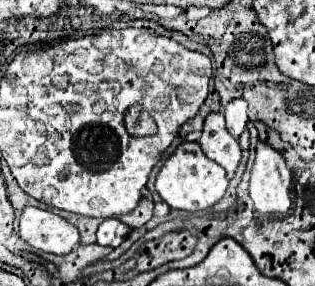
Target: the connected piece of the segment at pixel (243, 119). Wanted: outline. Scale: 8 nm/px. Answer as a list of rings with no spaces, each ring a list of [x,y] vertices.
[[[235,98],[225,106],[223,114],[225,114],[225,120],[227,120],[229,134],[233,138],[239,138],[243,134],[243,130],[247,128],[247,122],[249,122],[249,118],[247,118],[247,102],[243,98]]]

